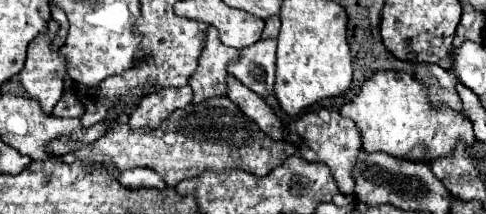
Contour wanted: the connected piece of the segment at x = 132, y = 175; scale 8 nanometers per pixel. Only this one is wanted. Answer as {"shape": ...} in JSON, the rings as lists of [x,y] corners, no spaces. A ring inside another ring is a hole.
{"shape":[[[132,168],[132,170],[118,172],[116,180],[124,188],[130,188],[130,190],[136,190],[136,188],[158,188],[158,190],[164,190],[166,188],[164,178],[160,174],[156,174],[154,170],[150,170],[150,168]]]}

